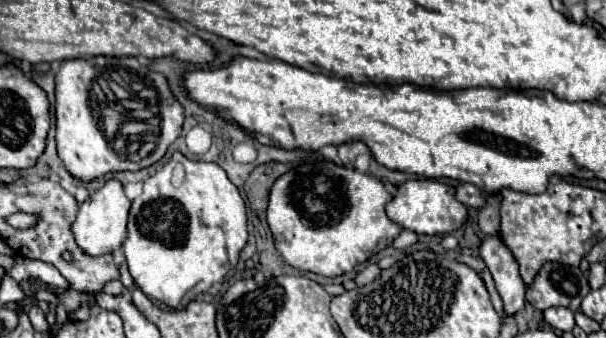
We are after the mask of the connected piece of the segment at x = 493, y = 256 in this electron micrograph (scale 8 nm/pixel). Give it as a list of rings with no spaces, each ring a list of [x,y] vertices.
[[[486,236],[482,240],[480,258],[494,276],[496,290],[504,302],[504,316],[514,316],[526,304],[526,288],[518,272],[518,262],[498,236]]]

